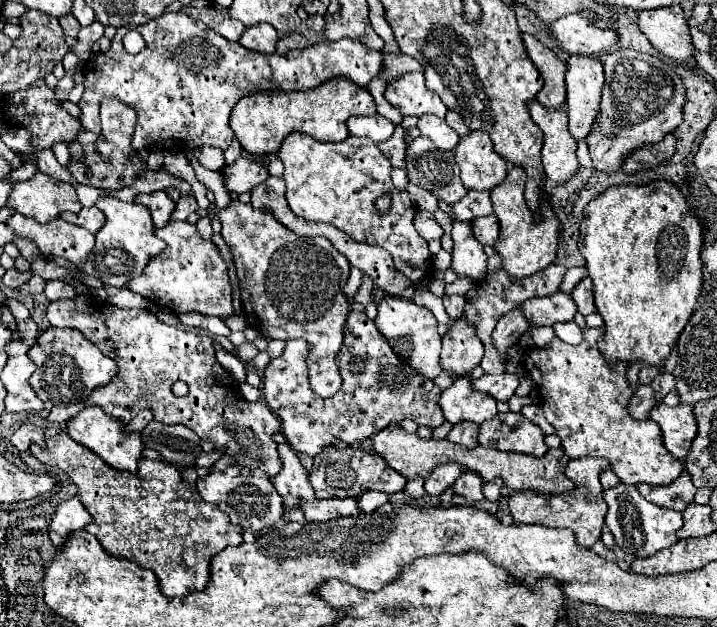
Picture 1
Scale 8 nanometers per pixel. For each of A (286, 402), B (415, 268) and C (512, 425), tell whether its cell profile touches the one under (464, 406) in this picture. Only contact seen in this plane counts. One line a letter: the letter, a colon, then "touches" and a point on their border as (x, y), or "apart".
A: touches (439, 406)
B: apart
C: touches (489, 418)

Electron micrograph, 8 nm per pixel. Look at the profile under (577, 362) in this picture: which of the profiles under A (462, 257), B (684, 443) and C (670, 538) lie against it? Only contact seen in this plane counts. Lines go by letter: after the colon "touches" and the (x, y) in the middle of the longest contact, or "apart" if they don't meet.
A: apart
B: touches (663, 441)
C: touches (627, 483)

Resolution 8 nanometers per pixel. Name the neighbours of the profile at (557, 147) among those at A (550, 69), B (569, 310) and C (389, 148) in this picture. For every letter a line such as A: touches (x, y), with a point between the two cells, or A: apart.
A: touches (547, 108)
B: apart
C: apart

